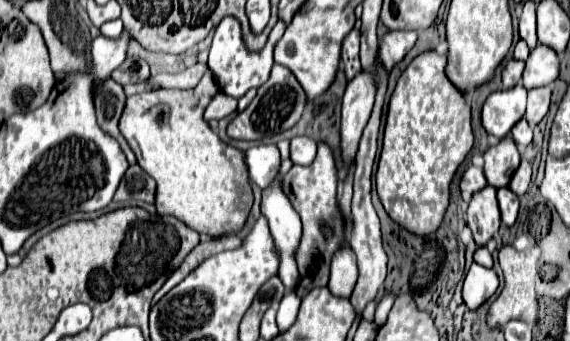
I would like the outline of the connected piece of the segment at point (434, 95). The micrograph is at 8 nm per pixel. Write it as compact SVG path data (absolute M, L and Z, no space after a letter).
M426 51L400 75L388 105L376 191L388 217L414 235L434 233L446 213L450 181L472 149L470 105L446 79L446 55Z

